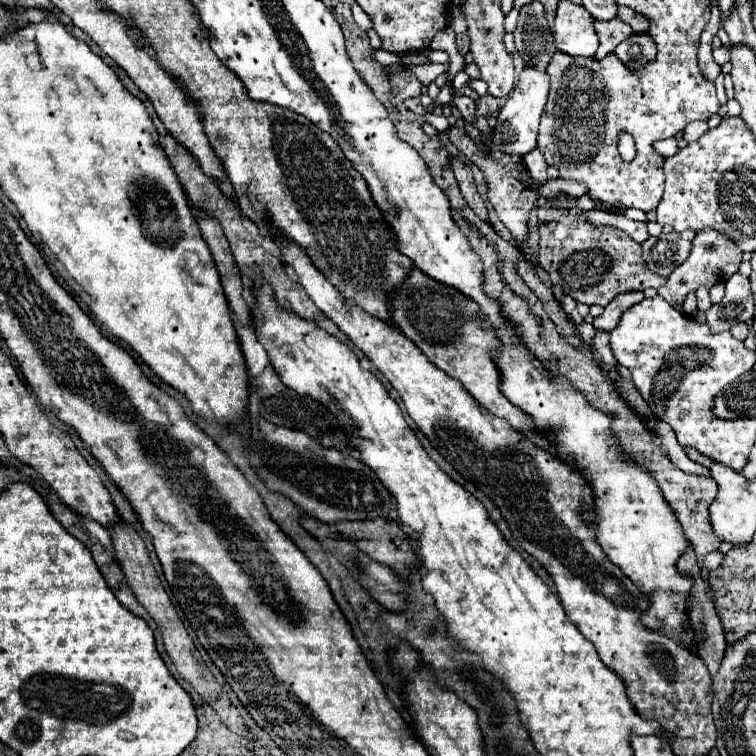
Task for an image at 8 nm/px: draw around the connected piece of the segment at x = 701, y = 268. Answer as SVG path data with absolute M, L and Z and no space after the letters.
M715 228L701 230L701 232L697 232L697 236L695 236L693 250L691 250L687 262L683 262L683 264L669 276L667 284L659 288L659 294L661 294L669 304L681 304L681 302L685 300L685 296L687 296L689 292L695 292L699 286L711 288L713 284L723 282L723 280L727 280L731 274L735 274L735 272L739 270L741 256L743 256L743 252L739 250L739 246L737 246L731 238L727 238L725 234L721 234L719 230L715 230Z

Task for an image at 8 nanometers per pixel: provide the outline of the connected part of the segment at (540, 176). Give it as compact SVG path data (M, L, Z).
M533 148L531 152L527 152L527 154L523 156L523 160L525 160L525 166L527 166L529 174L531 174L535 180L547 182L547 162L545 162L545 158L543 158L543 154L541 154L539 148Z

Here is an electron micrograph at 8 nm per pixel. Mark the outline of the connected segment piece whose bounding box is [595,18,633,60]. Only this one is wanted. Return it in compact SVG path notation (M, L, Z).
M619 18L611 20L611 22L595 22L595 30L599 36L599 50L595 54L597 60L603 60L607 54L611 54L619 42L623 42L625 38L631 36L631 26L621 22Z

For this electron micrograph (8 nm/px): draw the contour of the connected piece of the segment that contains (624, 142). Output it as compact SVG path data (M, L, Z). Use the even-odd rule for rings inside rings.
M621 134L621 138L619 138L619 154L625 160L633 160L635 158L635 144L631 142L629 134Z

